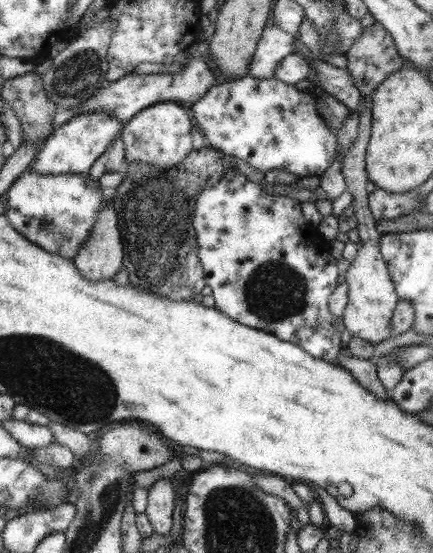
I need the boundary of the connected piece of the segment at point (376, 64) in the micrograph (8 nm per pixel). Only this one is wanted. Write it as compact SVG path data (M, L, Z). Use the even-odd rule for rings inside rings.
M376 23L368 28L362 28L360 37L354 41L354 44L351 44L345 53L345 58L347 60L345 69L348 71L355 89L364 98L370 98L388 76L406 65L398 53L395 41L382 26Z

